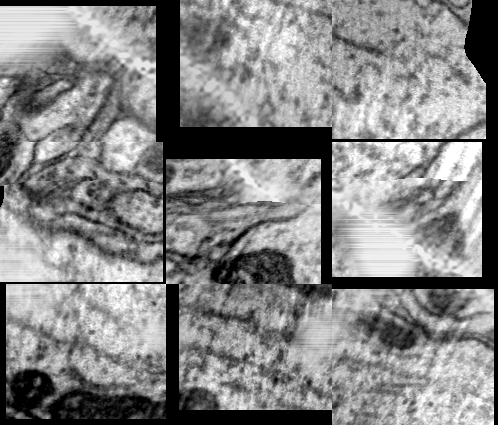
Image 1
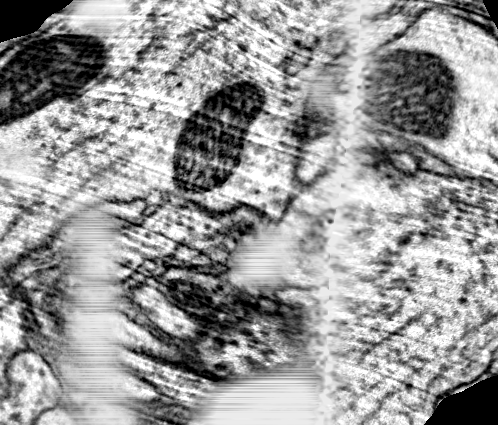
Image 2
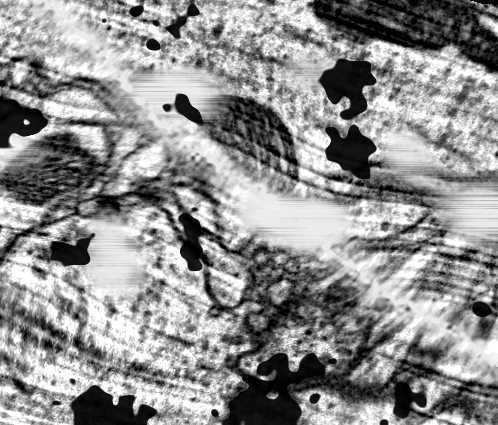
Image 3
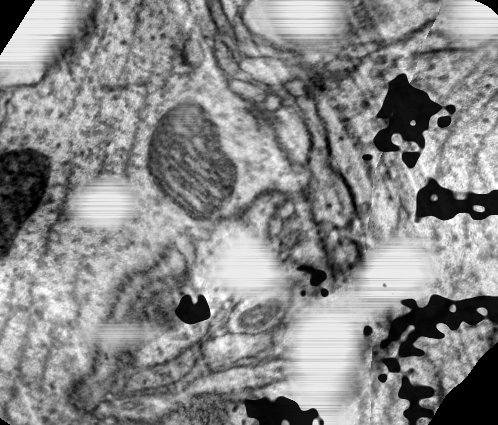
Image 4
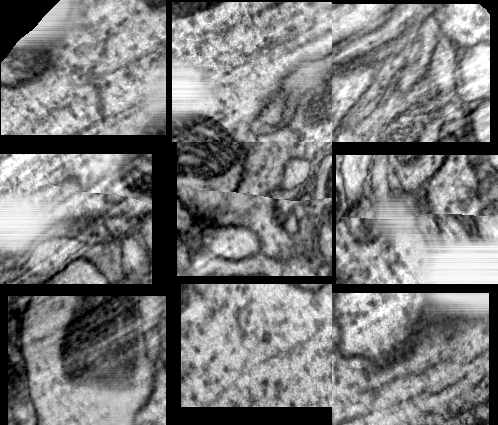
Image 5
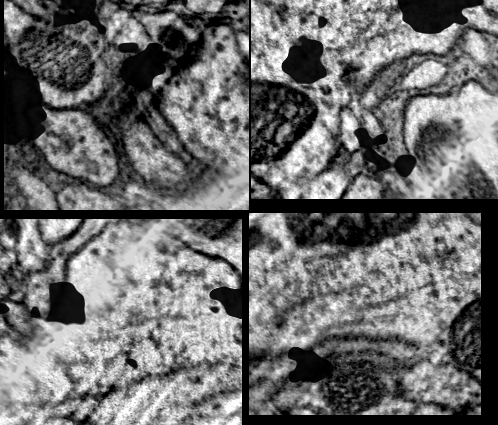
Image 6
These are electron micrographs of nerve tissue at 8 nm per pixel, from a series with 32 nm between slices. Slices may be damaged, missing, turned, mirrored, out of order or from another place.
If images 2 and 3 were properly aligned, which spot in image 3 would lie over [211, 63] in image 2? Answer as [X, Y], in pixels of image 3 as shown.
[237, 71]

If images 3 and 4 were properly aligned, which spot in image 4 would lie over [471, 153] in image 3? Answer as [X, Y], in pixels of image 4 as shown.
[64, 360]

